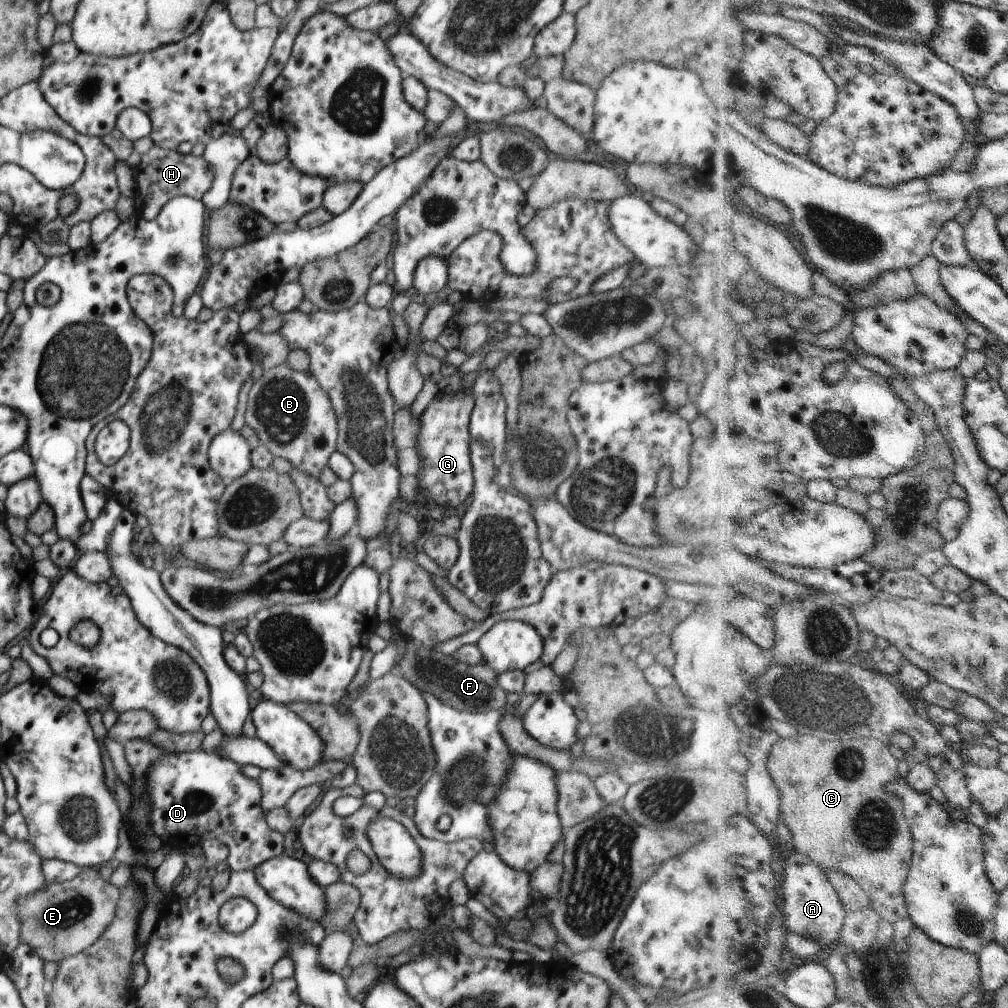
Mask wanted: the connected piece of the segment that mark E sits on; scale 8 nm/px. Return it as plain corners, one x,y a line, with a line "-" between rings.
85,867
71,881
47,883
19,908
21,940
47,961
61,962
86,951
102,938
116,916
121,891
99,876
98,868

